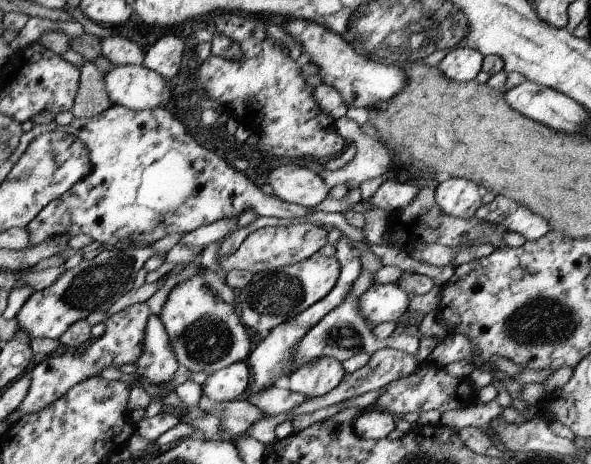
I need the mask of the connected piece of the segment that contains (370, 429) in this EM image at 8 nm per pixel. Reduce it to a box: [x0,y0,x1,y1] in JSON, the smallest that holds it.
[351,409,397,441]

